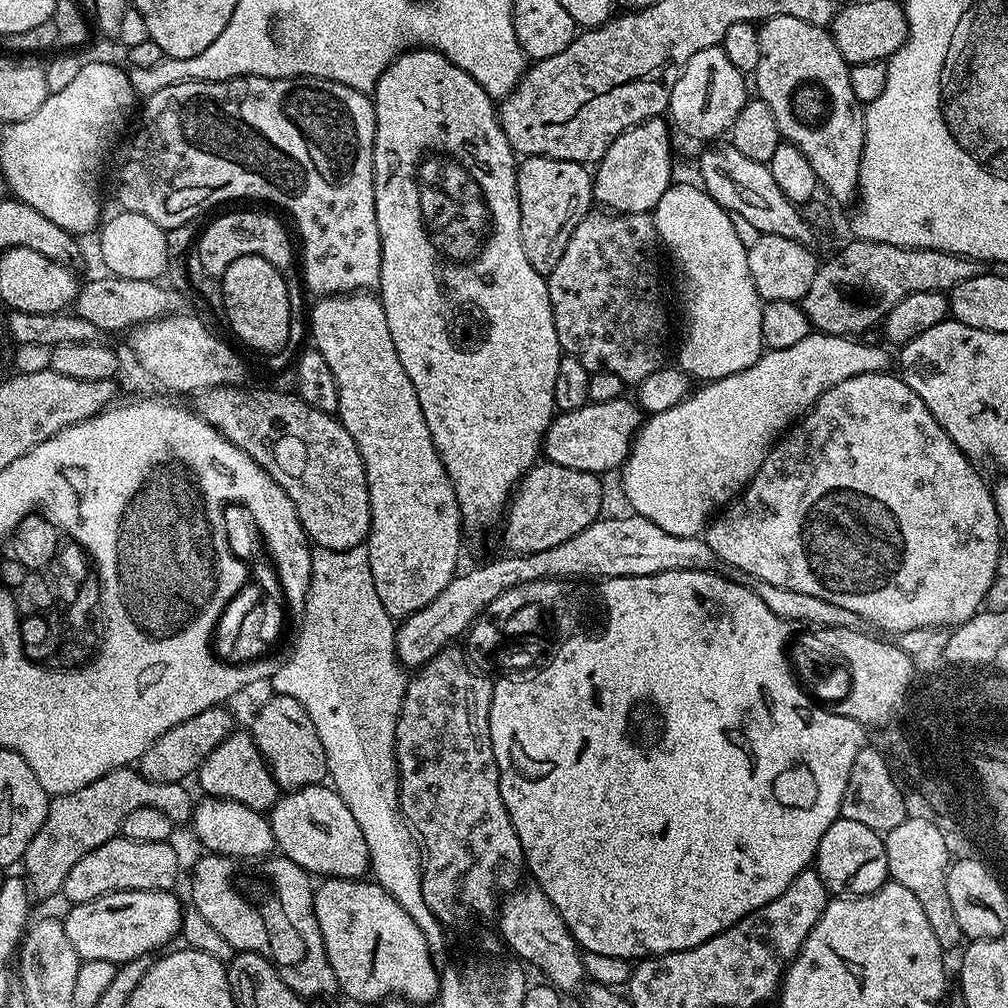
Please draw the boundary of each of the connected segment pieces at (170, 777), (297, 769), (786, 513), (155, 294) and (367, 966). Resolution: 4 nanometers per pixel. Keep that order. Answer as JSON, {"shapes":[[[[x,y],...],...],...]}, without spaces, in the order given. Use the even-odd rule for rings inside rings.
{"shapes":[[[[217,706],[202,710],[194,718],[186,718],[178,726],[166,730],[162,738],[158,738],[151,746],[140,755],[138,761],[138,771],[143,774],[147,780],[154,782],[170,782],[178,784],[187,781],[187,776],[199,769],[200,763],[208,757],[210,750],[218,746],[218,742],[225,740],[233,732],[232,716],[227,712],[227,707]]],[[[275,694],[269,697],[257,710],[250,731],[277,785],[281,789],[291,790],[325,783],[329,779],[326,750],[322,750],[322,738],[318,738],[318,730],[314,730],[310,714],[306,714],[306,710],[302,710],[302,705],[294,698]]],[[[888,372],[858,374],[826,390],[826,394],[819,396],[815,404],[808,409],[798,427],[789,428],[787,433],[772,445],[762,466],[749,480],[739,499],[731,506],[725,507],[707,525],[706,539],[717,561],[725,560],[730,567],[753,576],[753,581],[799,590],[802,594],[814,594],[814,598],[826,598],[826,602],[834,602],[834,606],[854,610],[854,614],[858,614],[865,625],[873,624],[874,627],[881,628],[876,629],[881,633],[899,634],[919,628],[933,630],[932,628],[938,627],[939,624],[955,626],[969,620],[975,612],[981,611],[986,590],[990,590],[1001,571],[1000,519],[996,513],[989,481],[984,481],[979,474],[981,475],[977,465],[964,456],[962,450],[958,450],[950,434],[946,434],[946,430],[938,426],[934,414],[926,410],[926,402],[922,402],[922,398],[918,398],[918,394],[914,394],[914,390],[910,390],[910,386],[906,386],[906,382],[901,380],[899,375]]],[[[103,274],[97,280],[88,280],[79,285],[74,301],[74,312],[77,316],[86,318],[86,322],[98,326],[101,334],[131,330],[138,324],[151,320],[160,320],[164,316],[179,313],[184,300],[172,288],[167,288],[164,282],[155,280],[131,280],[118,278],[111,274]]],[[[339,878],[321,879],[314,888],[314,918],[318,918],[326,958],[336,975],[336,987],[341,993],[344,991],[350,999],[357,1000],[360,1004],[372,1004],[375,1000],[380,1002],[385,998],[399,998],[414,1002],[418,1006],[424,1006],[424,1004],[428,1003],[428,1005],[431,1005],[439,997],[441,973],[438,968],[436,972],[436,964],[432,961],[434,953],[431,946],[426,942],[422,930],[418,930],[418,922],[414,922],[414,918],[410,918],[410,914],[406,914],[406,910],[402,910],[402,906],[398,906],[398,902],[394,902],[394,898],[390,898],[390,894],[386,894],[386,890],[382,890],[380,884],[368,878],[353,878],[351,880],[341,880]]]]}

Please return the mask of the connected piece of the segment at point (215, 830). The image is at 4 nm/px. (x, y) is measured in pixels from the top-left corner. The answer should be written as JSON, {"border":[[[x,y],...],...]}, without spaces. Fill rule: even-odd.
{"border":[[[204,798],[193,807],[190,828],[196,831],[200,844],[217,856],[232,856],[235,860],[255,862],[276,848],[271,819],[258,810],[242,806],[242,802]]]}

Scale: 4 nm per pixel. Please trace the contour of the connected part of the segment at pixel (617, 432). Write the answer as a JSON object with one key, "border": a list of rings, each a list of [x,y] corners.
{"border":[[[621,398],[597,404],[589,402],[578,410],[560,412],[553,419],[544,435],[542,452],[549,464],[570,466],[570,470],[605,474],[611,468],[619,469],[627,460],[641,423],[641,409],[631,399]]]}

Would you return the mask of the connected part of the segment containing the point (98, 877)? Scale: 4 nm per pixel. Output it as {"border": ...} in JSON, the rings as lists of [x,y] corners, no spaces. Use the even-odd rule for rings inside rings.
{"border":[[[122,834],[115,840],[98,846],[98,850],[90,850],[77,862],[74,870],[66,874],[66,882],[62,896],[68,899],[69,905],[90,902],[99,896],[111,892],[129,892],[130,890],[158,890],[159,892],[173,891],[177,886],[176,879],[180,876],[180,856],[176,853],[175,843],[134,842],[127,840]]]}

